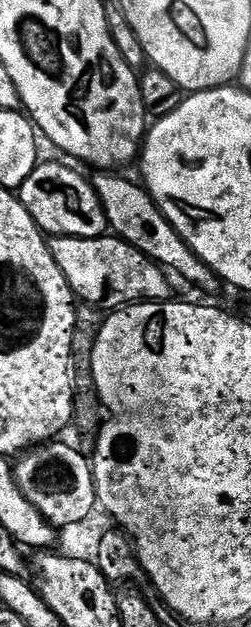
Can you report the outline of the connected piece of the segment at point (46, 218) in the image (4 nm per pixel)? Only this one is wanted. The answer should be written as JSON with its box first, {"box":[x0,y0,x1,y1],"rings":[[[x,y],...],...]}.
{"box":[18,161,109,238],"rings":[[[41,161],[20,185],[18,197],[26,212],[30,212],[30,216],[45,235],[57,238],[103,238],[109,229],[108,217],[104,214],[100,198],[96,195],[91,181],[60,162]]]}

